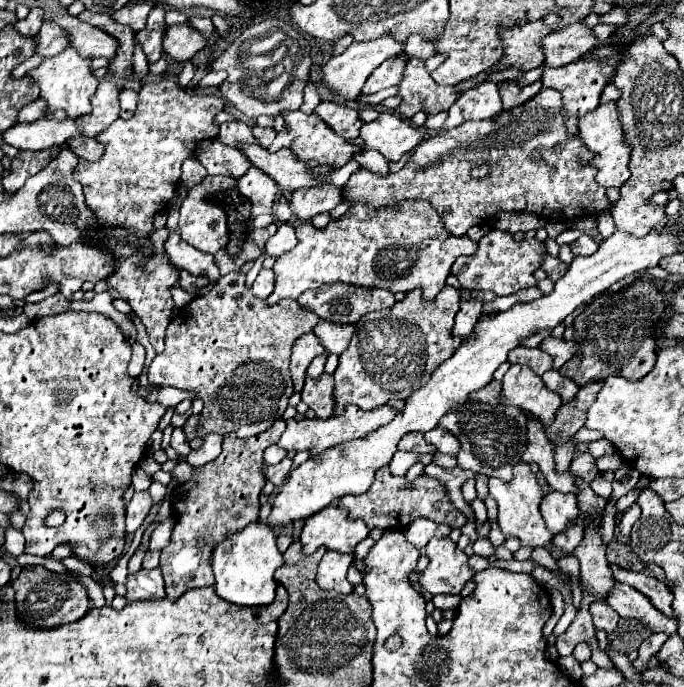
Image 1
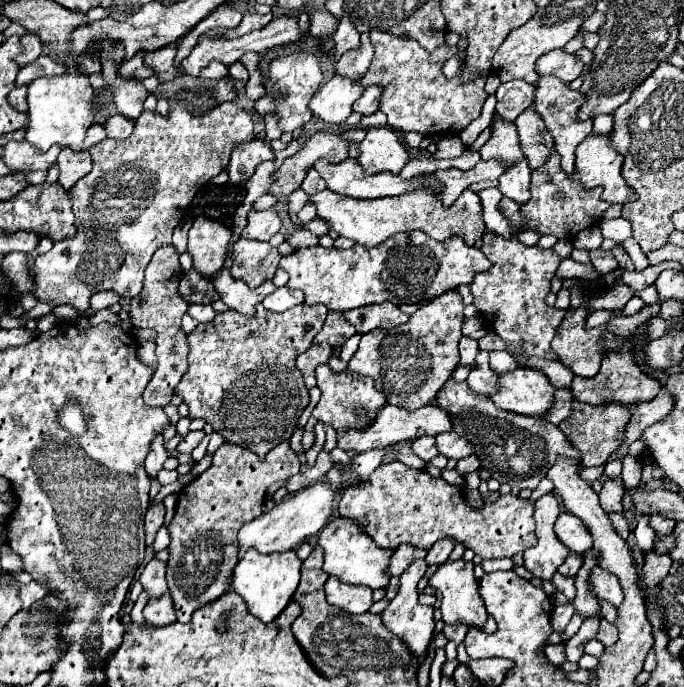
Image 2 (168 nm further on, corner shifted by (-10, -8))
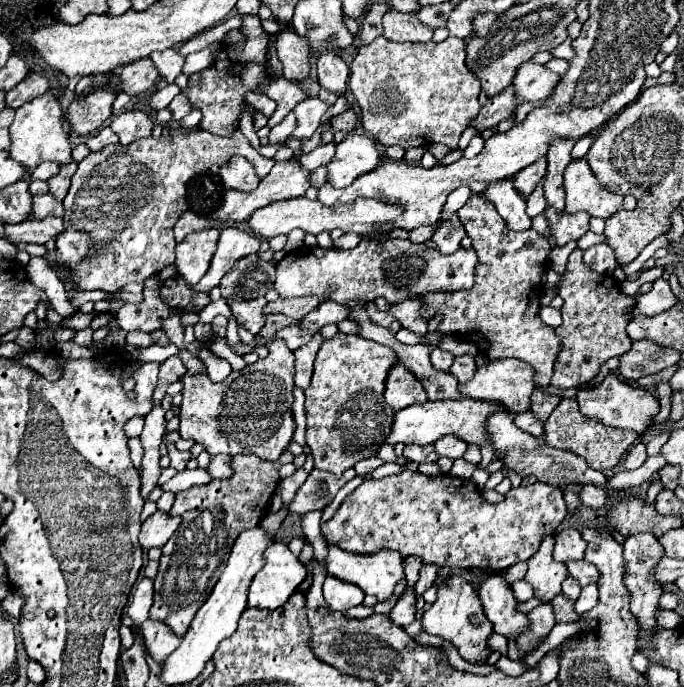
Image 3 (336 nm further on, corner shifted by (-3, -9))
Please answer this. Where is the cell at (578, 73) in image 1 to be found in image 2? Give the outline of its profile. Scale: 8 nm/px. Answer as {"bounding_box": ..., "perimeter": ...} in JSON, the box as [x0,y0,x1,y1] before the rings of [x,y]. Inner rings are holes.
{"bounding_box":[531,76,593,176],"perimeter":[[[541,76],[533,86],[535,86],[535,98],[531,108],[539,112],[547,130],[553,134],[555,150],[561,156],[561,168],[567,172],[567,176],[571,176],[575,172],[575,148],[589,136],[591,122],[593,122],[593,120],[587,120],[587,122],[575,120],[575,112],[579,104],[583,104],[583,94],[579,90],[571,90],[567,84],[555,80],[553,76]]]}

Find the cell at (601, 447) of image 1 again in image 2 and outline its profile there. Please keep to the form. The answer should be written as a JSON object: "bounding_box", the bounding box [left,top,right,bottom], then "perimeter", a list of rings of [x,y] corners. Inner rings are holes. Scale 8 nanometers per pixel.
{"bounding_box":[580,465,605,484],"perimeter":[[[605,465],[583,468],[580,470],[580,477],[587,483],[591,484],[593,481],[598,480],[601,474],[604,473]]]}

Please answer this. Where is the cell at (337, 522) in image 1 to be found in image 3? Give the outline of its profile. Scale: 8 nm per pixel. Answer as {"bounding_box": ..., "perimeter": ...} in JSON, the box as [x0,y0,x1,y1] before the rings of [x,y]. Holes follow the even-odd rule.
{"bounding_box":[326,545,404,601],"perimeter":[[[328,545],[326,569],[328,569],[328,575],[332,575],[336,579],[344,579],[352,585],[358,585],[366,595],[374,595],[374,597],[378,597],[378,601],[384,601],[392,595],[394,585],[404,577],[402,561],[404,561],[404,557],[390,549],[382,549],[372,555],[356,555],[356,553],[348,553],[348,551],[340,549],[338,545]]]}

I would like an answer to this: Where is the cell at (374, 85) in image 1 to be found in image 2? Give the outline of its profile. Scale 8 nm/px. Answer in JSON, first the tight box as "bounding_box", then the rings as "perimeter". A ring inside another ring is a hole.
{"bounding_box":[353,88,379,116],"perimeter":[[[367,88],[363,92],[363,96],[359,100],[355,100],[355,104],[353,104],[353,112],[363,114],[363,116],[377,112],[377,108],[379,108],[379,90],[377,88]]]}

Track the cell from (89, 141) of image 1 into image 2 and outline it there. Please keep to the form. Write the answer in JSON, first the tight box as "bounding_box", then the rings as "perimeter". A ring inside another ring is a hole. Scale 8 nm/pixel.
{"bounding_box":[57,148,91,190],"perimeter":[[[63,148],[59,152],[57,166],[59,166],[59,180],[57,182],[65,190],[71,190],[79,178],[83,178],[85,174],[91,172],[91,156],[89,156],[89,152],[75,154],[69,148]]]}

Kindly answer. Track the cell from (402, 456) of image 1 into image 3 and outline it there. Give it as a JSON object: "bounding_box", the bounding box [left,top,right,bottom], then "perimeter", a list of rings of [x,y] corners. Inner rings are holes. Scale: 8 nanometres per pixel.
{"bounding_box":[449,458,476,480],"perimeter":[[[458,458],[454,461],[449,474],[454,477],[470,480],[476,468],[476,465],[466,462],[463,458]]]}

